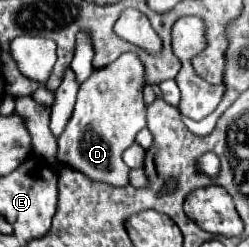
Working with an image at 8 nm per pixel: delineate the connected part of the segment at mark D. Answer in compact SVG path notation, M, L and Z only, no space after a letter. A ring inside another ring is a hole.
M124 53L114 63L104 69L94 71L78 91L78 101L72 119L68 121L64 133L58 139L58 161L70 165L96 181L104 181L116 187L128 185L128 167L122 161L122 151L134 143L134 135L146 127L144 119L144 101L142 101L142 87L144 87L144 69L136 53Z

